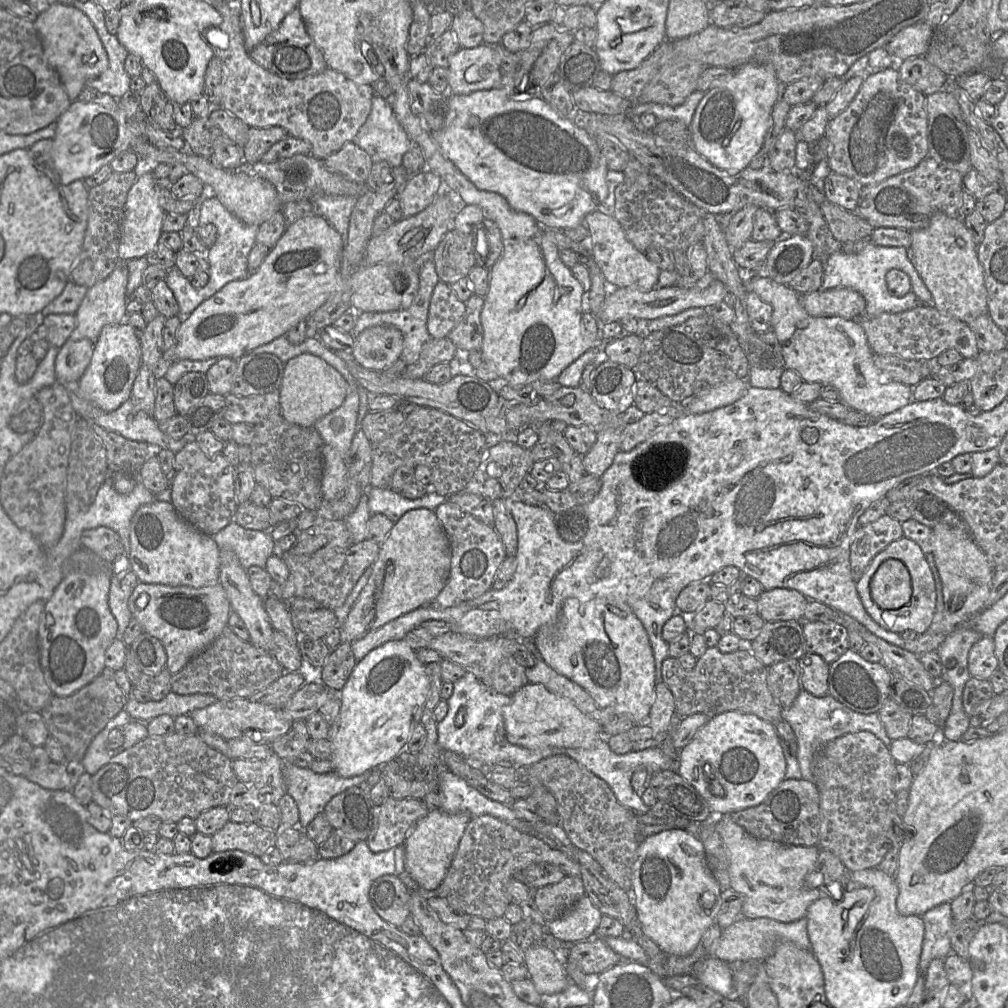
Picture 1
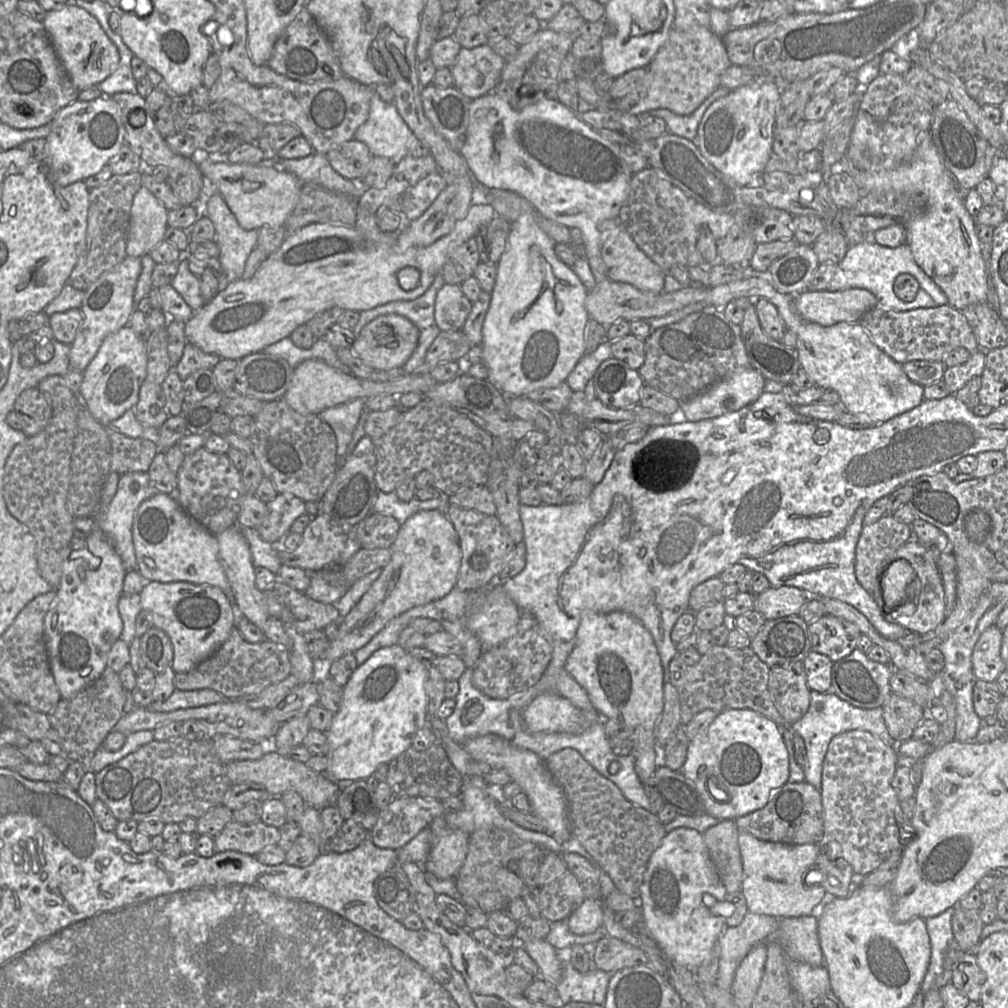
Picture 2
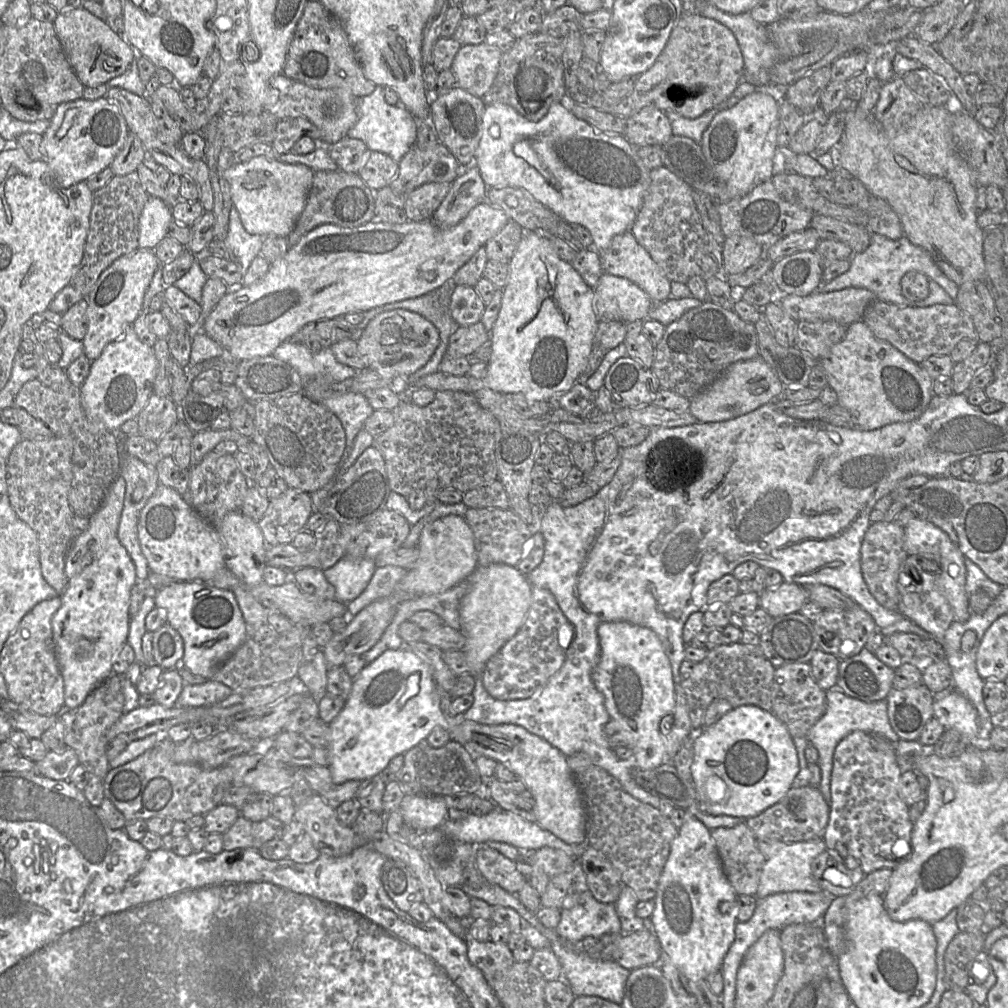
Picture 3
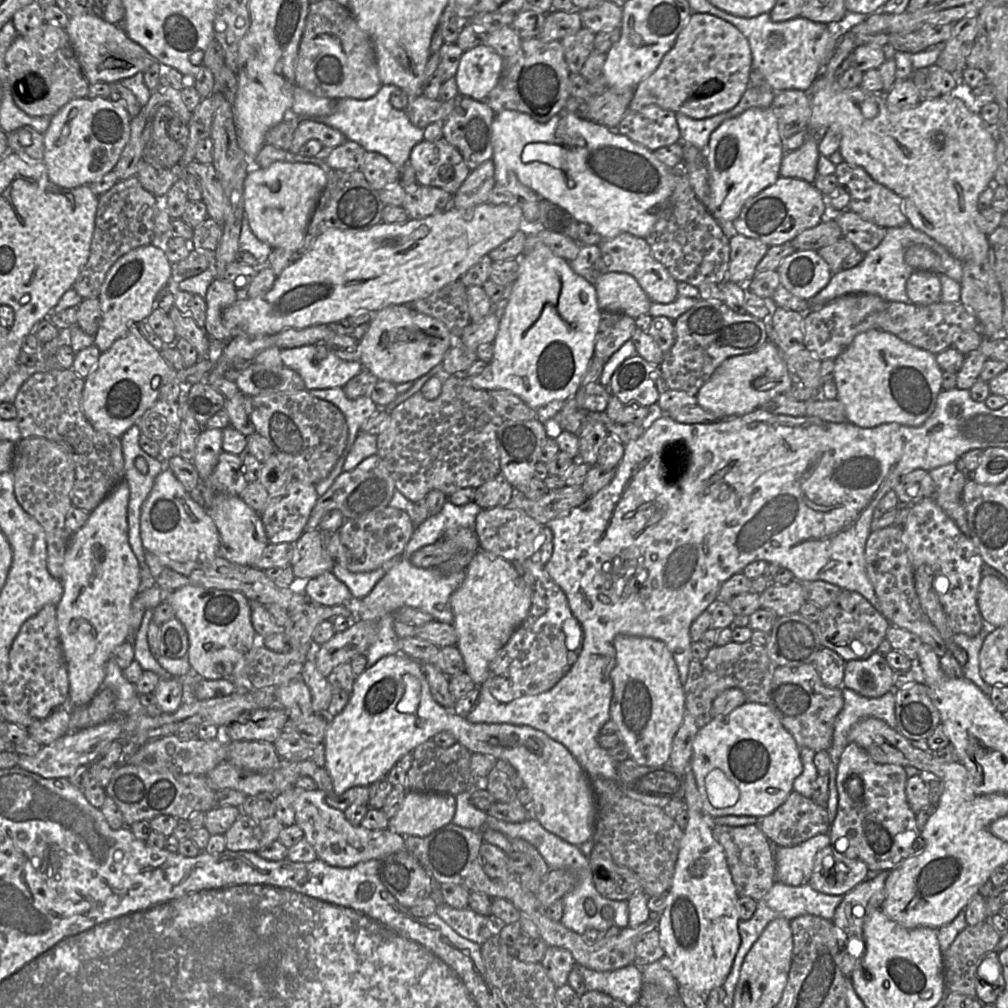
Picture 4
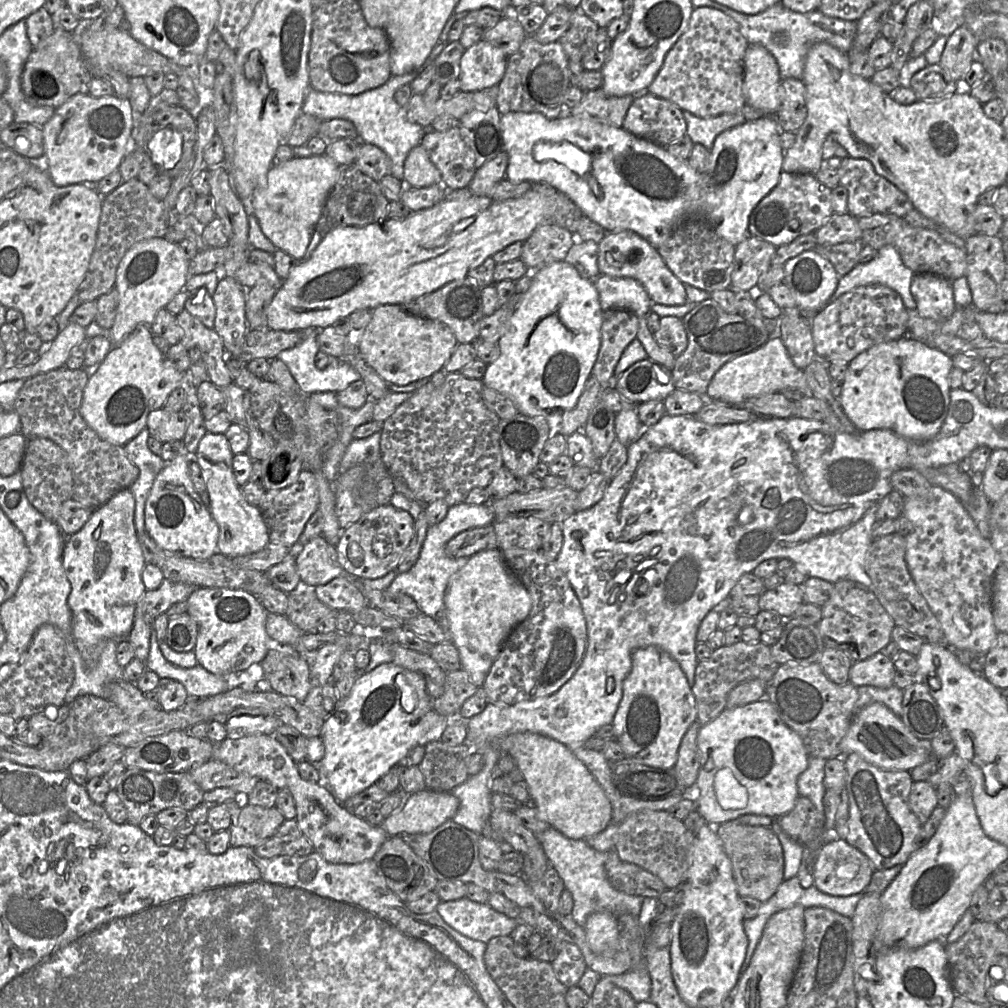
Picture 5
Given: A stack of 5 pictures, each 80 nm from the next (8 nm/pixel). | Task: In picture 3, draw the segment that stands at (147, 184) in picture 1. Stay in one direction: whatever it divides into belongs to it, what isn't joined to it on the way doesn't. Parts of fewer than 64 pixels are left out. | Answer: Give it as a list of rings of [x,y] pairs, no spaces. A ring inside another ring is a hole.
[[[150,196],[139,218],[139,249],[154,249],[165,237],[173,220],[171,207]]]

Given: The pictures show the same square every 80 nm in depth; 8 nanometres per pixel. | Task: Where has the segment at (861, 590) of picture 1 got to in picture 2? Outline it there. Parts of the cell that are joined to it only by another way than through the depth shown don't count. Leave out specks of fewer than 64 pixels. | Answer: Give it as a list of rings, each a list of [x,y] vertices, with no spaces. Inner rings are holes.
[[[913,537],[911,540],[906,542],[904,545],[899,547],[891,557],[887,558],[885,560],[885,568],[894,560],[897,559],[904,559],[906,560],[913,570],[916,573],[916,577],[920,580],[921,584],[921,590],[917,597],[915,597],[914,601],[905,601],[901,605],[897,607],[888,607],[885,606],[883,608],[883,616],[884,618],[891,622],[896,623],[912,632],[918,633],[918,634],[925,634],[929,632],[930,630],[935,629],[938,625],[940,625],[946,618],[946,604],[945,604],[945,594],[944,589],[942,586],[942,582],[940,579],[940,572],[936,563],[937,556],[941,552],[939,550],[932,550],[928,549],[926,546],[915,540]]]

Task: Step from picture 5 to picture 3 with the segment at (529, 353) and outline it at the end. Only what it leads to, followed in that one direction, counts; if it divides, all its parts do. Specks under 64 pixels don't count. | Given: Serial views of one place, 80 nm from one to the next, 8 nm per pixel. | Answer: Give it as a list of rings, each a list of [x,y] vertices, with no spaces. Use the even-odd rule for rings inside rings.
[[[538,231],[524,233],[508,263],[509,275],[502,288],[501,308],[490,331],[492,354],[486,376],[478,379],[469,375],[444,375],[436,372],[412,381],[407,387],[471,393],[488,387],[500,393],[521,393],[532,400],[549,402],[551,398],[569,391],[582,381],[600,322],[593,306],[594,288],[584,281],[571,263],[556,254],[550,238]]]

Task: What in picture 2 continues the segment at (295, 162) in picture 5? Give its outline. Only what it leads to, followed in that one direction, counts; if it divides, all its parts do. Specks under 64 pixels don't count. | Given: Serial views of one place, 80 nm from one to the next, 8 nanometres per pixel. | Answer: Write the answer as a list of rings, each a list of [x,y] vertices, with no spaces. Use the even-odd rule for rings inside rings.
[[[196,149],[190,157],[198,165],[205,179],[210,181],[245,230],[263,226],[283,226],[295,209],[303,183],[293,174],[260,164],[231,164],[213,162],[208,153]]]

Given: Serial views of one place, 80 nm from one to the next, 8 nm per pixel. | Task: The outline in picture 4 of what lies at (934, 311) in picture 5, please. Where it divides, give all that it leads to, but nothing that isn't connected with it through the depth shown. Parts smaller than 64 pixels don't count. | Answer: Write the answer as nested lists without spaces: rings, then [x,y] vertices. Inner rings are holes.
[[[915,271],[906,283],[907,295],[914,304],[930,305],[940,302],[942,284],[933,272]]]

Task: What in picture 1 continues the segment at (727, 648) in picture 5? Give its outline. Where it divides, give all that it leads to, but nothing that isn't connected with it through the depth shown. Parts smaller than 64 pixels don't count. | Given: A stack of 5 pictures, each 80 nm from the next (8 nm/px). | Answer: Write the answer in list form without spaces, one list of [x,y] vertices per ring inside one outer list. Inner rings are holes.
[[[708,647],[705,653],[697,658],[695,666],[686,670],[682,668],[678,658],[668,656],[662,662],[662,679],[675,699],[676,713],[684,718],[696,713],[704,713],[714,717],[726,711],[741,711],[754,714],[770,723],[778,723],[782,718],[782,707],[774,699],[768,684],[766,667],[748,648],[734,652],[722,653],[717,647]]]

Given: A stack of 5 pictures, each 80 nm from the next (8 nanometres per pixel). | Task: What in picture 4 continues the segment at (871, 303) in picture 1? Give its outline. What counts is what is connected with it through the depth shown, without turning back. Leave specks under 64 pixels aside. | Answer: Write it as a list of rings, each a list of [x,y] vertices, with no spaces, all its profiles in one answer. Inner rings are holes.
[[[908,222],[899,227],[887,229],[887,234],[881,243],[871,251],[865,252],[864,259],[855,267],[842,270],[834,274],[827,284],[815,297],[808,299],[812,307],[802,312],[804,319],[810,313],[818,311],[833,300],[850,293],[868,293],[881,297],[888,302],[900,302],[905,304],[913,303],[910,301],[906,292],[906,283],[915,270],[904,260],[904,254],[908,247],[914,244],[923,244],[941,256],[942,265],[946,269],[945,276],[962,280],[963,268],[961,261],[953,259],[945,247],[938,244],[931,237],[911,226]]]

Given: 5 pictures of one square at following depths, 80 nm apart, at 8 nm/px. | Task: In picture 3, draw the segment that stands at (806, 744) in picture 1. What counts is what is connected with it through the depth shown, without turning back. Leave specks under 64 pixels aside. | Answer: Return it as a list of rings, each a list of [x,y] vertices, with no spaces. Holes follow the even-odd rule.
[[[839,689],[826,691],[826,711],[810,728],[806,738],[818,751],[817,764],[821,770],[821,781],[818,789],[824,795],[824,800],[828,805],[831,803],[830,781],[835,748],[844,737],[858,730],[877,734],[892,744],[899,740],[898,735],[893,731],[889,722],[886,699],[875,702],[864,702],[846,695]]]

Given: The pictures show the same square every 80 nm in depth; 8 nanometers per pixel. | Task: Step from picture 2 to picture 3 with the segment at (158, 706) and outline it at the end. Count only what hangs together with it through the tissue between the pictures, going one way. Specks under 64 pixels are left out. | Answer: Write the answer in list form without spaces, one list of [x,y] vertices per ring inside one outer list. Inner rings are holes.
[[[206,680],[197,685],[184,685],[175,707],[210,706],[224,700],[232,693],[229,687],[213,680]]]

